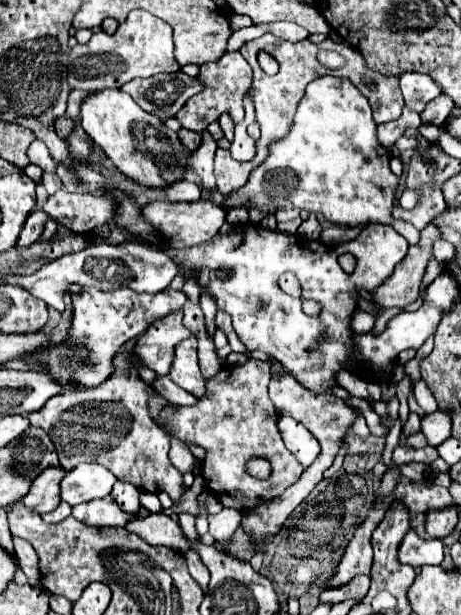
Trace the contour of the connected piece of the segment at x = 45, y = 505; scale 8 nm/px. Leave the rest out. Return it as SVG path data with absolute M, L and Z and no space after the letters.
M45 468L31 484L31 490L27 496L21 498L23 504L27 504L29 508L35 508L35 512L45 514L45 512L53 512L61 500L59 496L59 484L65 478L65 470L63 468Z

